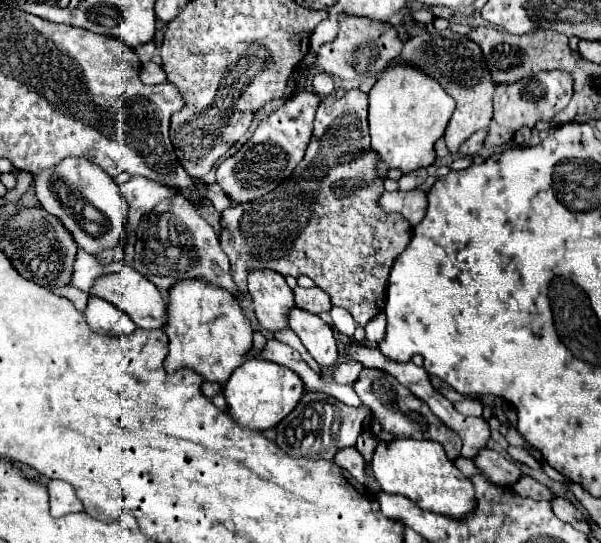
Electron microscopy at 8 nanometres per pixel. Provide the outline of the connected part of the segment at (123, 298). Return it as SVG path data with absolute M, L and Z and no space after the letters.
M124 265L124 269L120 273L100 275L94 281L90 293L94 297L106 299L106 301L114 303L116 307L120 307L122 311L126 311L138 327L142 327L142 329L162 329L162 313L166 313L166 301L164 301L162 293L158 291L156 285L150 285L150 281L146 281L146 277L138 275L128 265Z

